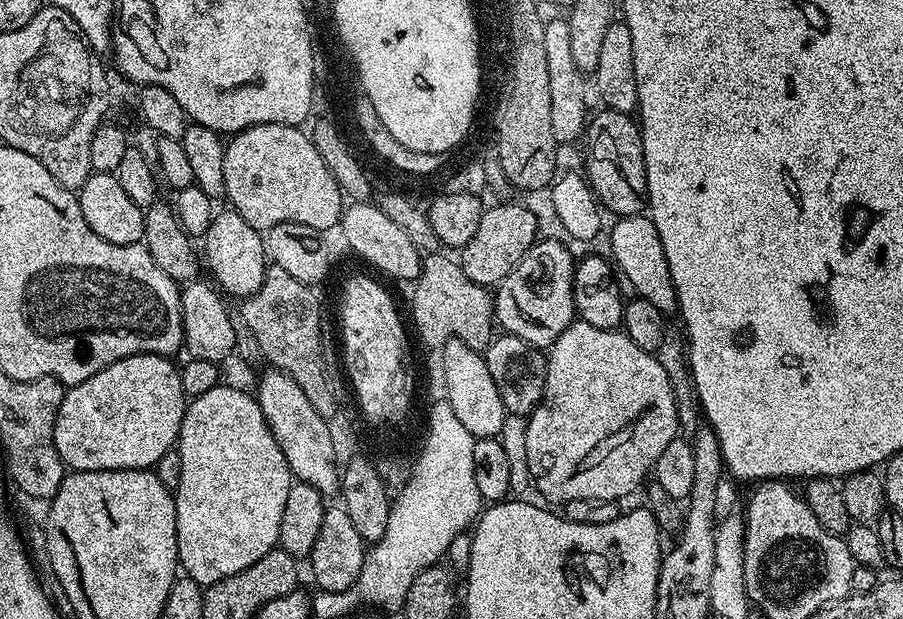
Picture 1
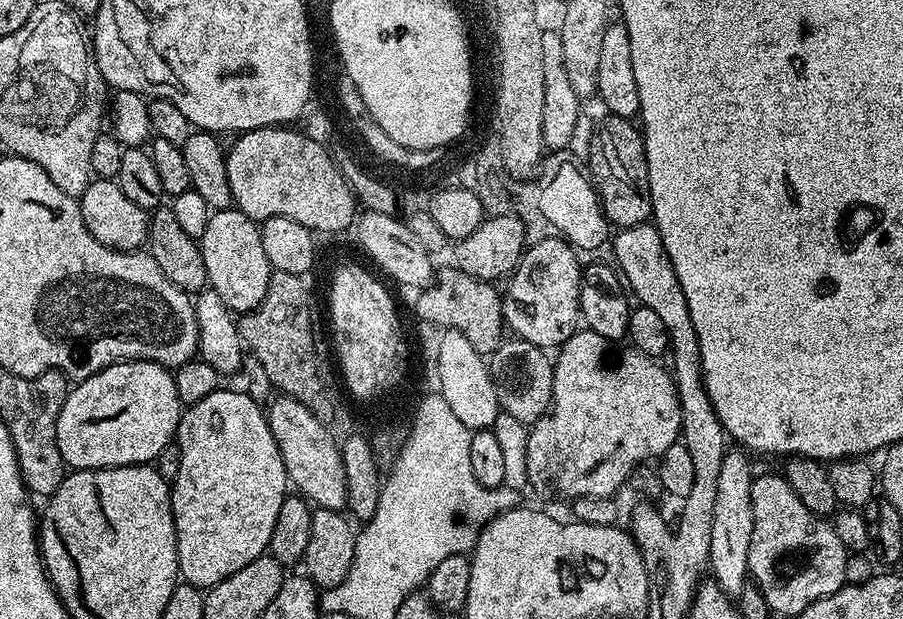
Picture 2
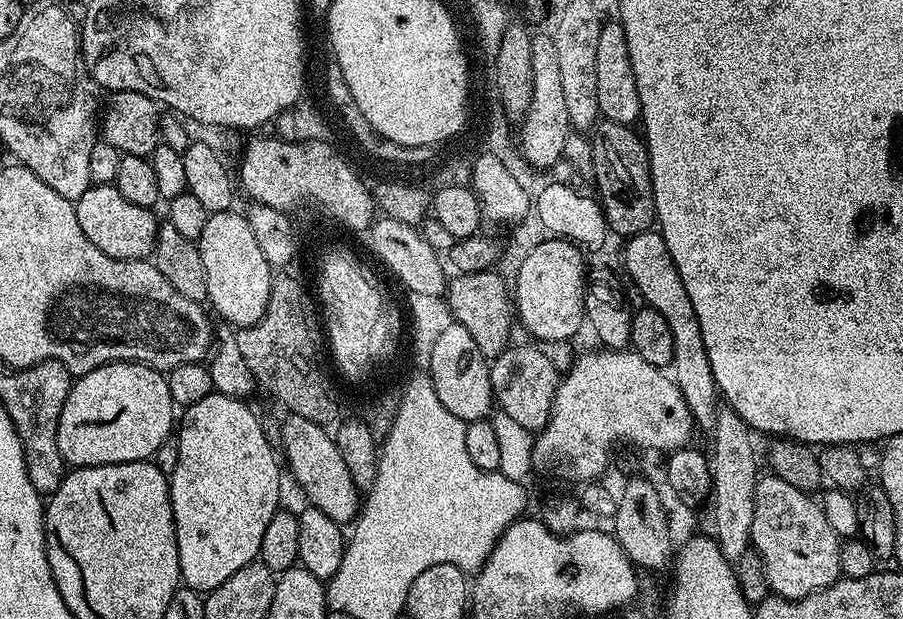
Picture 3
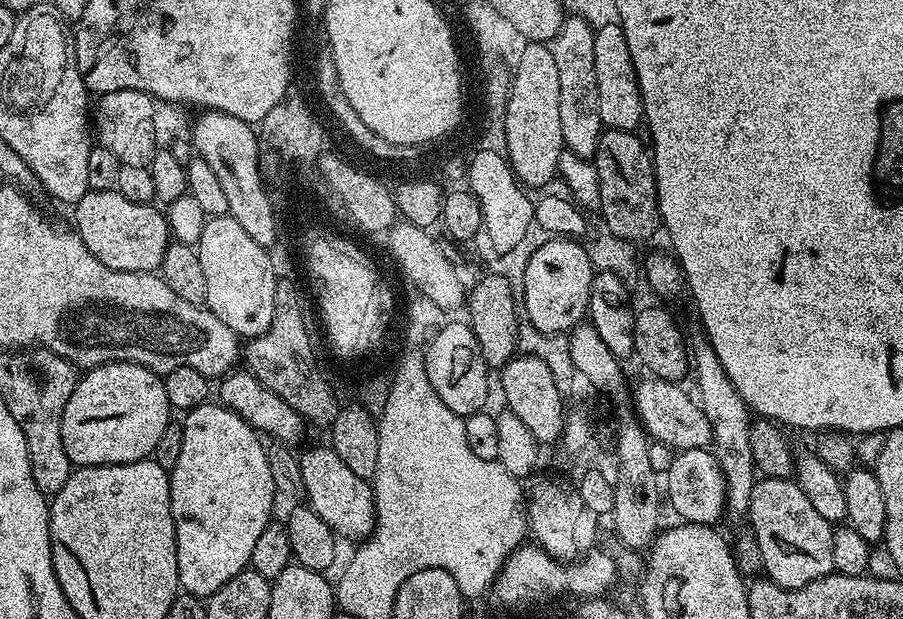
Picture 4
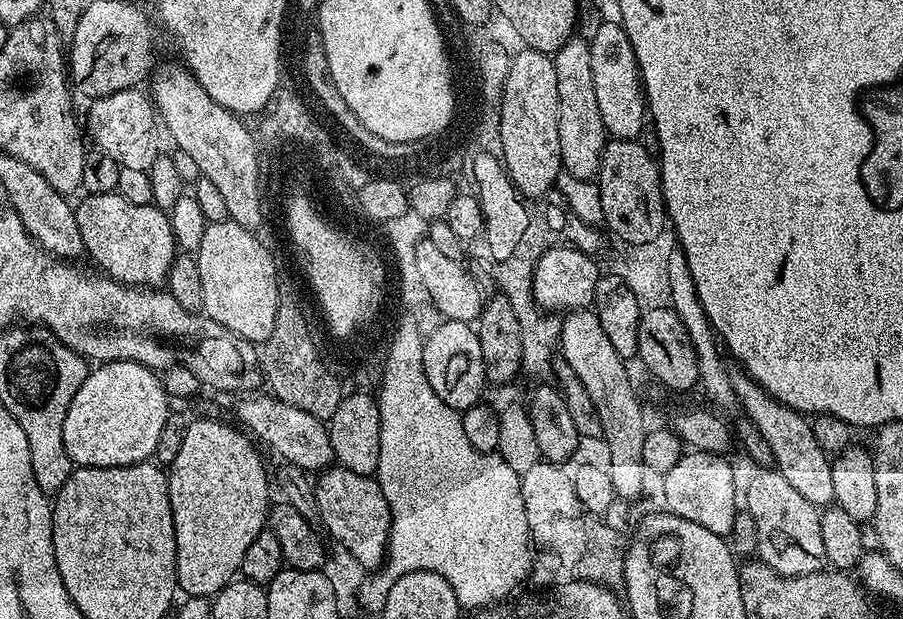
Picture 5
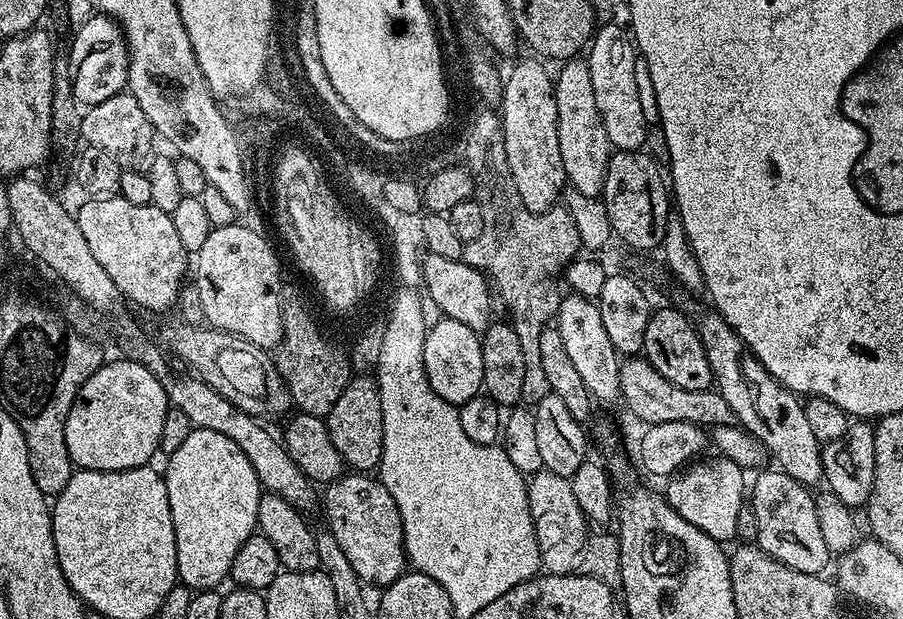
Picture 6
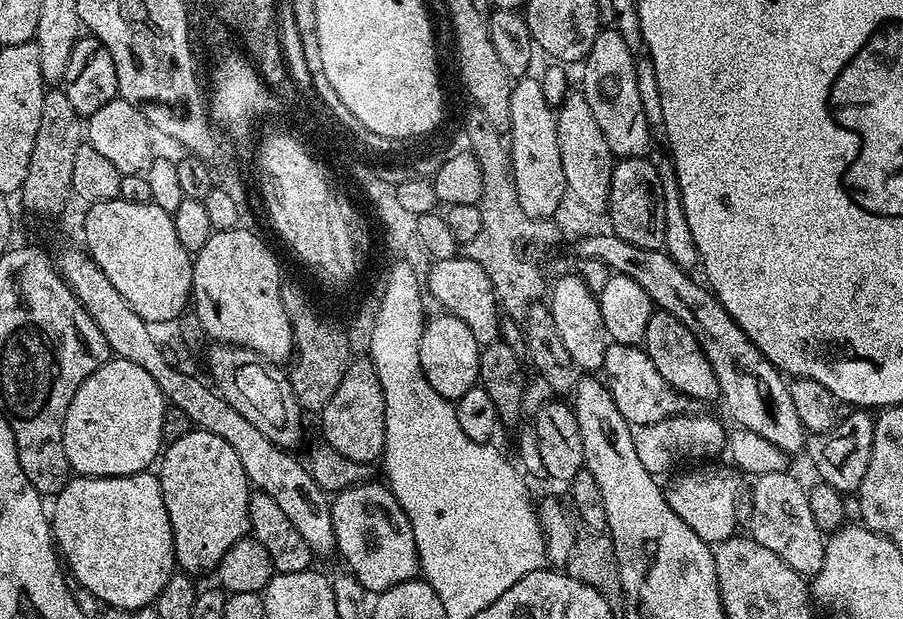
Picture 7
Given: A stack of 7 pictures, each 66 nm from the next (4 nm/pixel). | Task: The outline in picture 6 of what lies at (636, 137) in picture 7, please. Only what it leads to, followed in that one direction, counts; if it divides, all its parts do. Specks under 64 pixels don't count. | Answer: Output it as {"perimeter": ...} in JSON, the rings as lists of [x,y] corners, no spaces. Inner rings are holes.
{"perimeter":[[[616,22],[601,23],[590,41],[586,59],[590,82],[594,85],[594,102],[598,102],[598,114],[602,114],[602,126],[606,126],[606,138],[610,138],[613,149],[621,152],[643,149],[648,136],[648,116],[636,81],[638,53],[631,35],[625,29],[623,32]]]}

